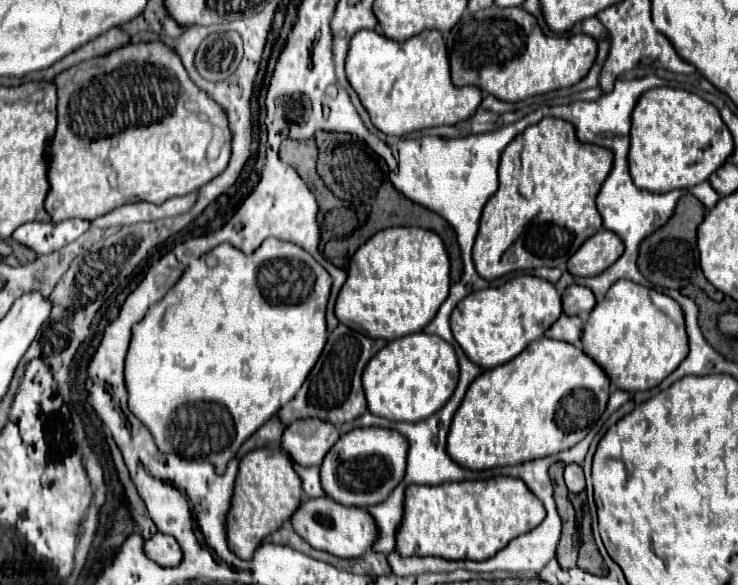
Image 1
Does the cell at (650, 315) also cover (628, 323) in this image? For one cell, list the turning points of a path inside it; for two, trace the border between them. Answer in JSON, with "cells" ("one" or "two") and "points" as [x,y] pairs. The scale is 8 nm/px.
{"cells":"one","points":[[639,319]]}

